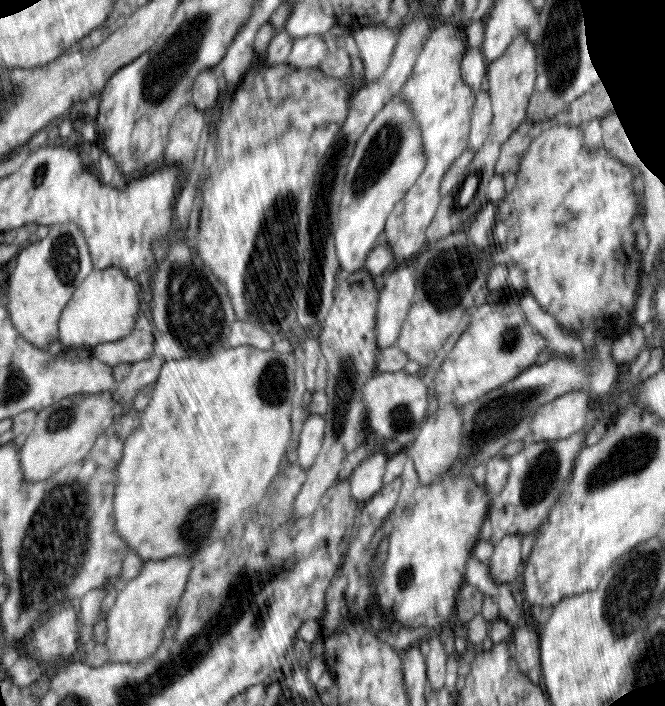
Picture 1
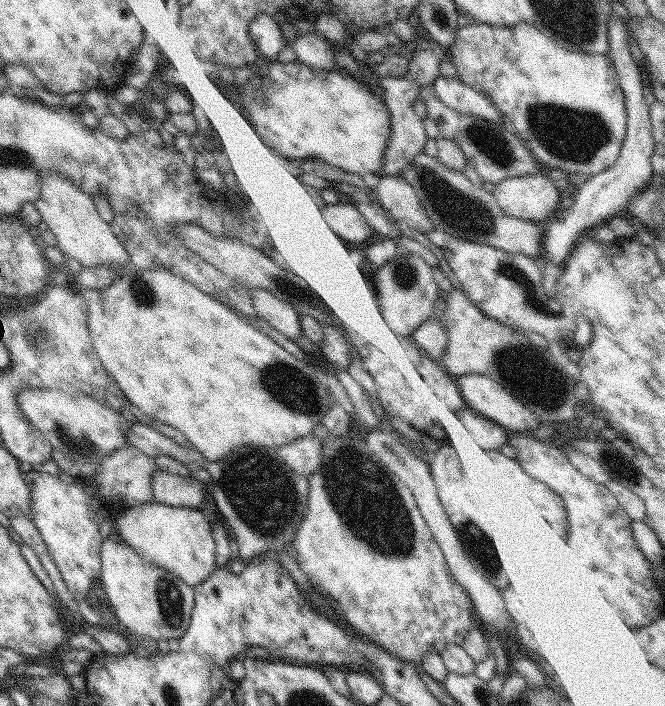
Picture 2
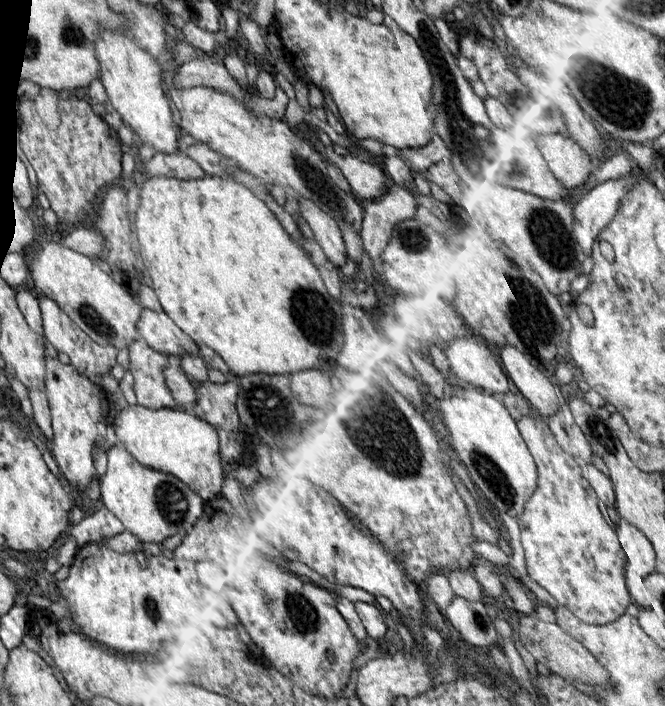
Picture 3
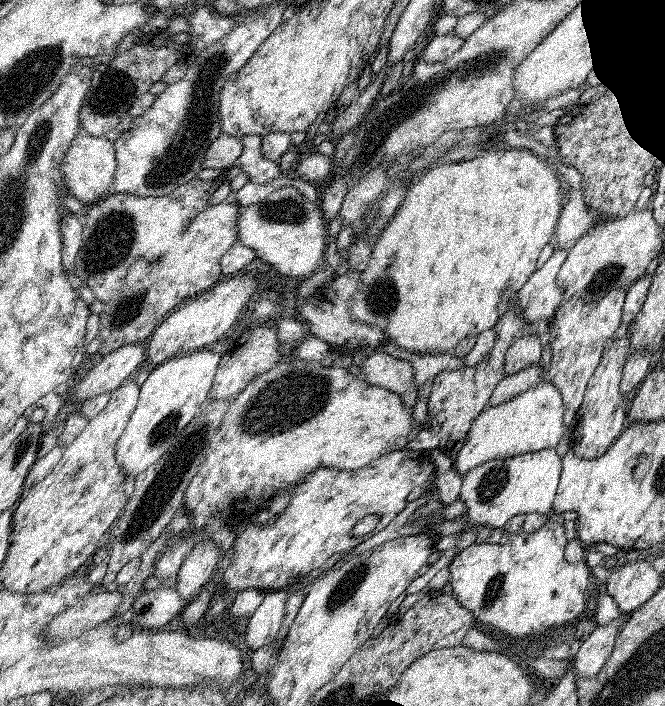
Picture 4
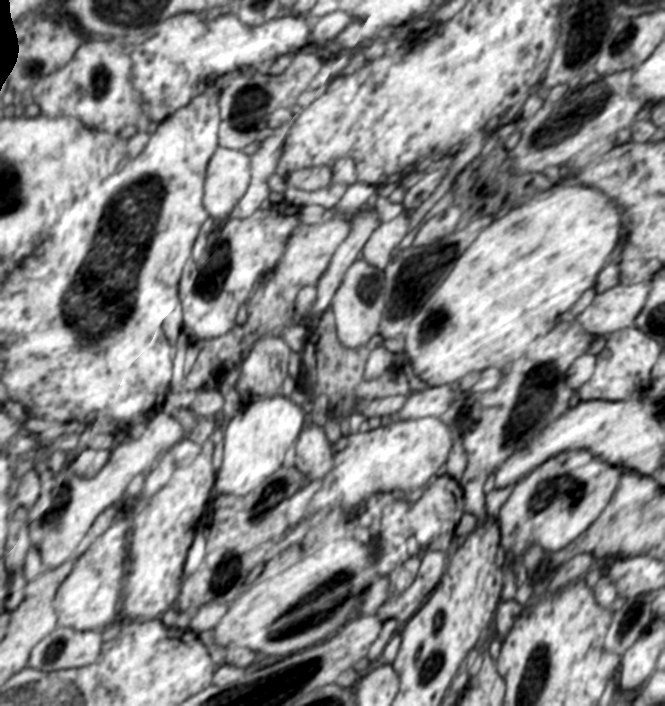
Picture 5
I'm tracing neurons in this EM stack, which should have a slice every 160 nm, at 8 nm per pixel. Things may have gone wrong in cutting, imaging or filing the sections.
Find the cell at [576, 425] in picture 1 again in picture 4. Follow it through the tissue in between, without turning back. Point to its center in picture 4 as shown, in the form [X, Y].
[85, 172]

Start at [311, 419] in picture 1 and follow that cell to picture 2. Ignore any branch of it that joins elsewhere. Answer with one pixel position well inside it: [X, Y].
[270, 308]

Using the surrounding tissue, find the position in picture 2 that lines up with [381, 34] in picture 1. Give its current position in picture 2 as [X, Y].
[528, 677]

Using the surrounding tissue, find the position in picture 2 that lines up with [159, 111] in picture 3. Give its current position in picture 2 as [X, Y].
[82, 209]

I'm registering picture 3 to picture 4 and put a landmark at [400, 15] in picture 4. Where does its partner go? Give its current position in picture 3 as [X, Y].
[251, 32]

